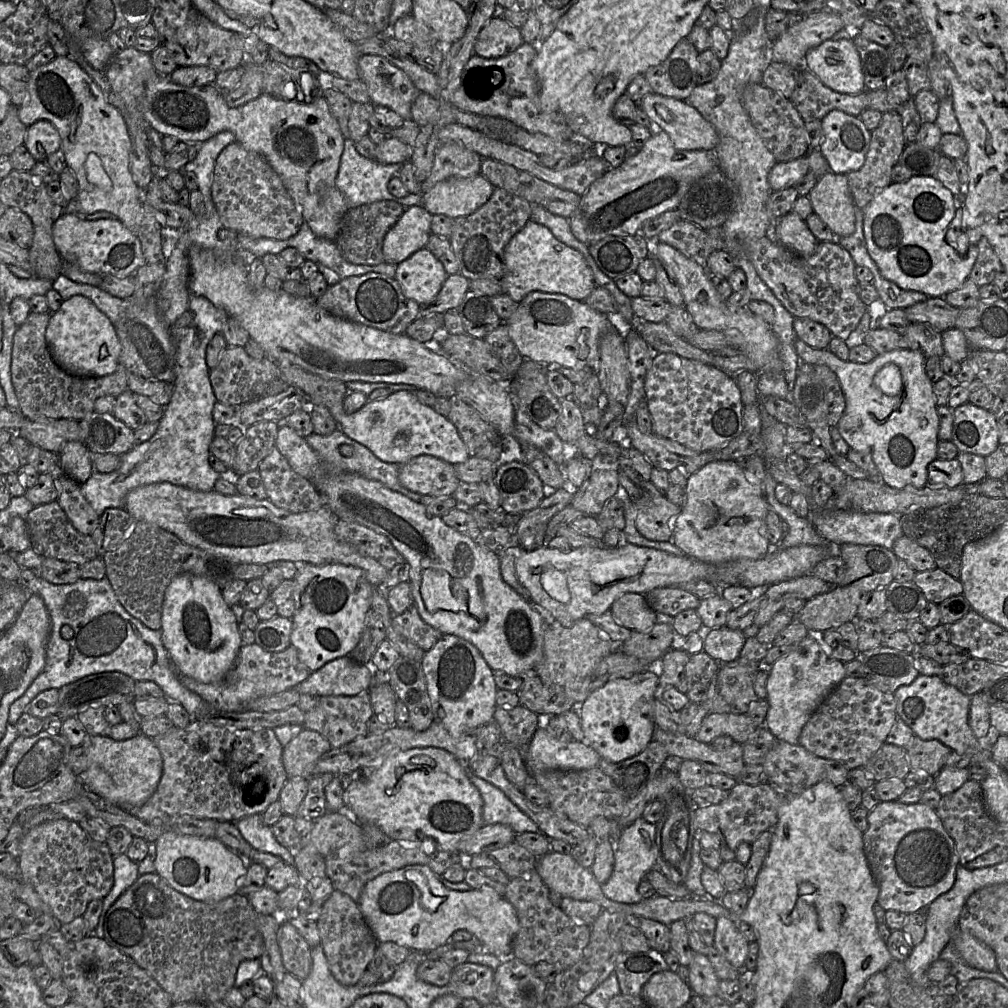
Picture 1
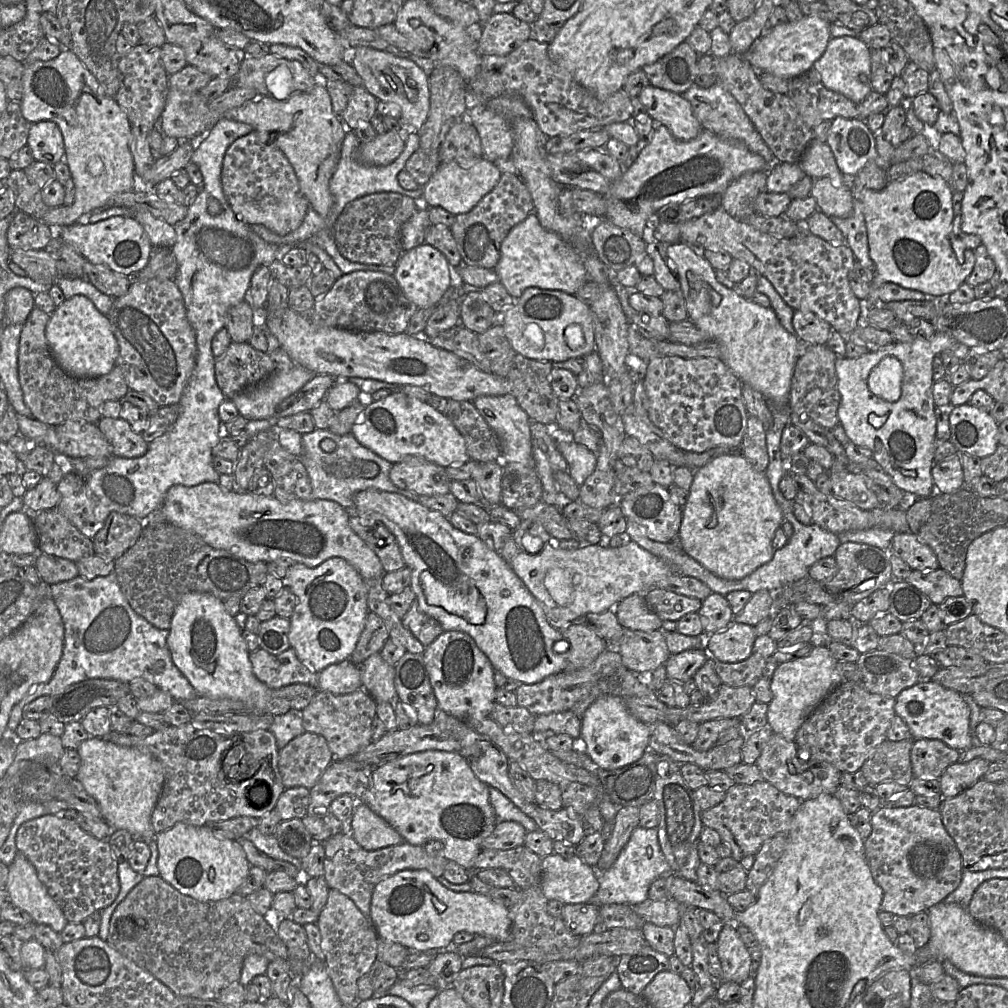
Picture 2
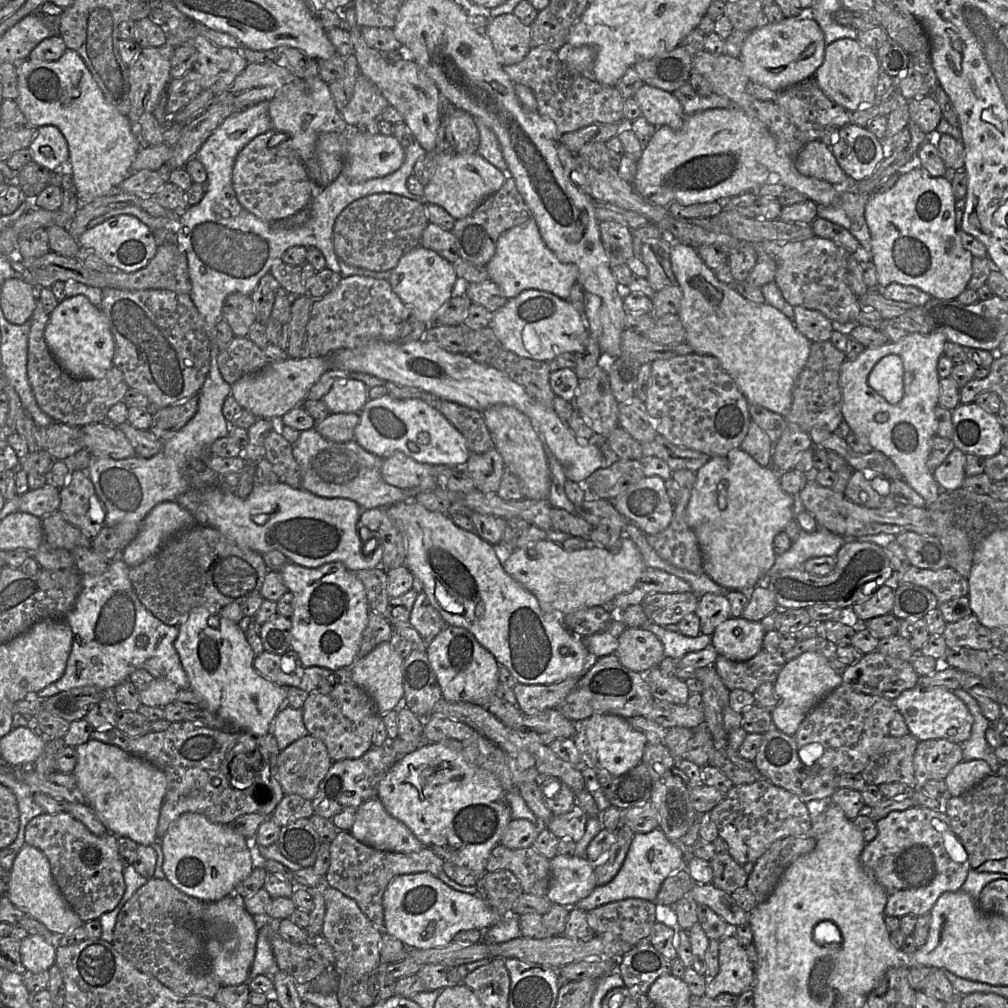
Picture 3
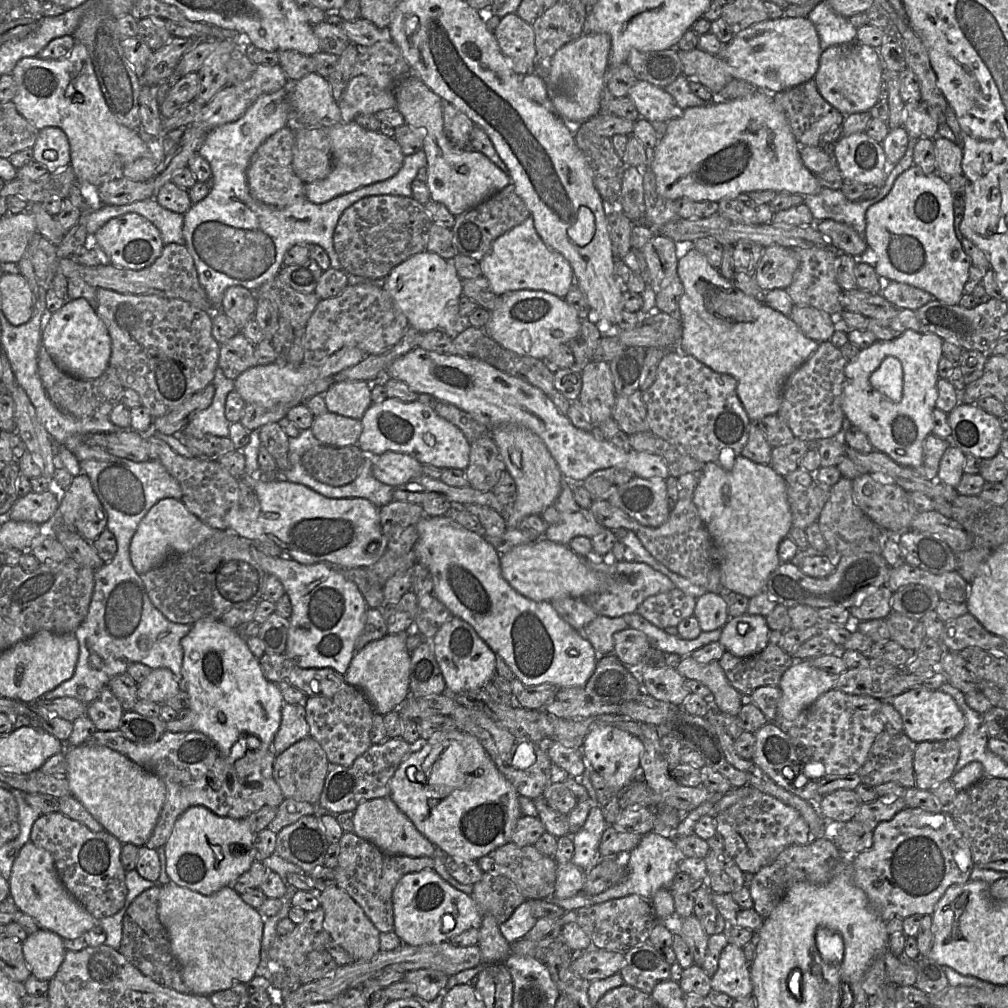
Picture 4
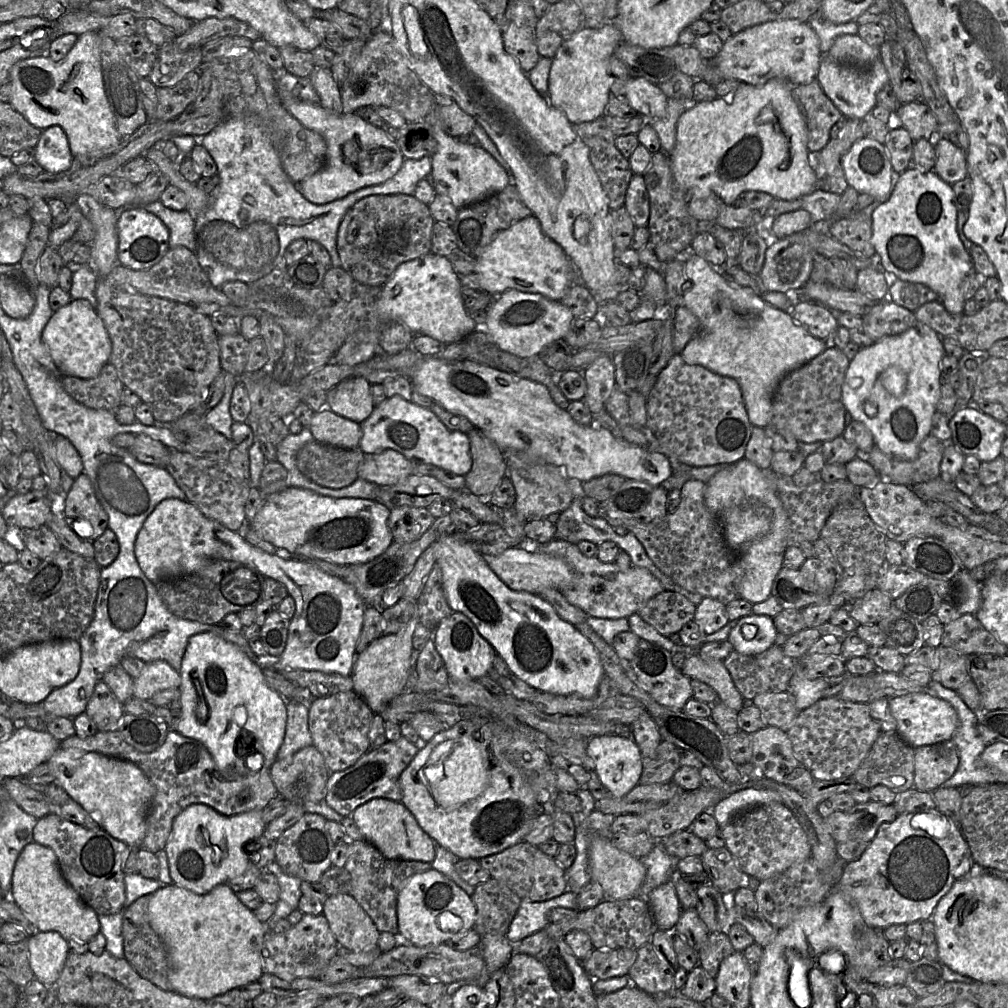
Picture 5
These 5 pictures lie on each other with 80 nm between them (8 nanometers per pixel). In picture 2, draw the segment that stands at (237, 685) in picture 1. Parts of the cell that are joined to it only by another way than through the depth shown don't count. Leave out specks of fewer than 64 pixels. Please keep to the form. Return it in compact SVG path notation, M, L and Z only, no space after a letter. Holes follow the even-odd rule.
M291 647L278 655L259 648L250 652L249 659L255 676L271 689L291 684L317 685L319 673L305 667Z

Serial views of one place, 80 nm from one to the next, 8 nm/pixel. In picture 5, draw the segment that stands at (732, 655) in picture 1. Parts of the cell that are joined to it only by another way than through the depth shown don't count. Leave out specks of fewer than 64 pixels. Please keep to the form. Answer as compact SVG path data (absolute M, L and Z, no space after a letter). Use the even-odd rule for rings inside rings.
M747 615L737 620L737 624L730 631L728 641L733 645L734 651L743 655L757 655L775 644L778 631L773 618L767 615Z

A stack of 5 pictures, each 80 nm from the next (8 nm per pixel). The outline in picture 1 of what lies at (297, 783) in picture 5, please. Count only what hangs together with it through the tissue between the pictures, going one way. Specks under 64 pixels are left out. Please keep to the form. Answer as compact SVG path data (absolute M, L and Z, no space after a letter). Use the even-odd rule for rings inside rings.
M304 728L283 748L282 762L287 777L310 779L317 761L331 748L321 734Z

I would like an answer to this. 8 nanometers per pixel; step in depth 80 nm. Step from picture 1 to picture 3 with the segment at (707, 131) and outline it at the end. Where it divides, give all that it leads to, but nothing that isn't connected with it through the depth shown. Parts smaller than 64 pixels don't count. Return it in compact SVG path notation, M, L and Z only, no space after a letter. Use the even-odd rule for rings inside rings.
M644 83L632 98L638 102L642 116L652 125L668 126L675 131L683 128L686 115L673 92Z

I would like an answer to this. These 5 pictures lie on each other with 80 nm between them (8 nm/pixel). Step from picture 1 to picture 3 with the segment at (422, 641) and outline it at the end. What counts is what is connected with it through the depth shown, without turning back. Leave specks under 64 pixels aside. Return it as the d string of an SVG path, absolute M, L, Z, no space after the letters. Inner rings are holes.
M414 577L414 587L418 596L410 614L409 624L418 632L426 645L429 645L439 632L446 627L440 613L431 605L422 590L422 584Z

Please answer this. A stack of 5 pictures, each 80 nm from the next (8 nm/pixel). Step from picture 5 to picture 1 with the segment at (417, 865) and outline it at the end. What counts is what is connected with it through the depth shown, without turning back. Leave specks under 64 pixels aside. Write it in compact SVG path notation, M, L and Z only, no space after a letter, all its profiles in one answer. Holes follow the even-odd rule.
M388 840L386 844L371 850L345 845L325 857L326 876L331 880L334 890L348 895L355 903L358 903L365 885L381 874L411 865L425 865L441 877L452 865L461 864L462 858L459 853L448 853L438 846L431 854L428 854L422 850L421 843L422 841Z

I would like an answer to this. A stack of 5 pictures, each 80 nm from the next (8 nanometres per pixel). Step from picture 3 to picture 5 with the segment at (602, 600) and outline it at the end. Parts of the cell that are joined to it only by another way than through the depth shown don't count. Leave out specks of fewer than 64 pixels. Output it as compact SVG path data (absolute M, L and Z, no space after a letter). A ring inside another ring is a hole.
M526 544L511 547L499 555L484 556L493 572L514 591L526 591L535 595L548 588L563 591L574 579L574 572L564 559L534 551Z

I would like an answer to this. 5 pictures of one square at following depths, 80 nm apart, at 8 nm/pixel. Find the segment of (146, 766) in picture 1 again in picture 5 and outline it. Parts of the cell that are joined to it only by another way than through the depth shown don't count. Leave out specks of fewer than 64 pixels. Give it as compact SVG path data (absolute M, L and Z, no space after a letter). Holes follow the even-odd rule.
M59 747L47 761L57 785L78 802L111 836L139 849L147 833L146 818L156 789L134 763L106 756Z

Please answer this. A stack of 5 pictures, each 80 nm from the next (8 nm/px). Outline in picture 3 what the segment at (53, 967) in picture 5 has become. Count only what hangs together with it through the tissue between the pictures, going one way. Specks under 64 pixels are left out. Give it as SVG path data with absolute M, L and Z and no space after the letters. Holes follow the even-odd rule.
M28 935L20 944L20 955L24 967L33 973L48 971L56 963L57 947L43 936Z

